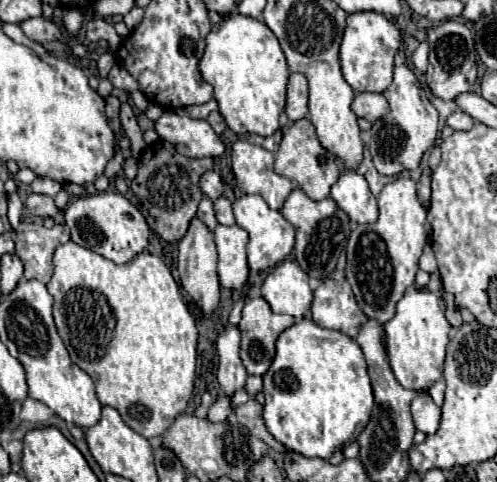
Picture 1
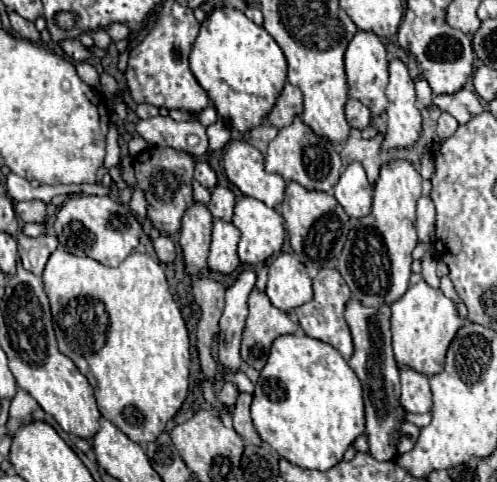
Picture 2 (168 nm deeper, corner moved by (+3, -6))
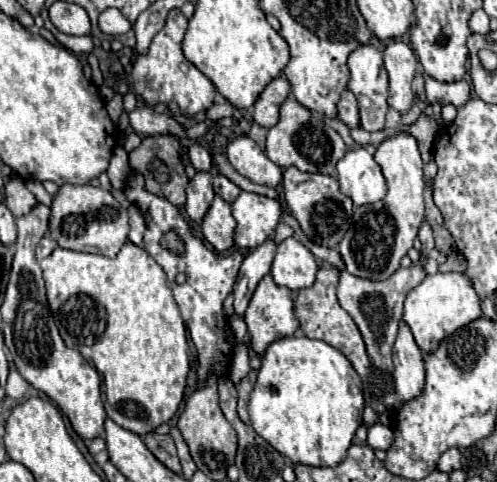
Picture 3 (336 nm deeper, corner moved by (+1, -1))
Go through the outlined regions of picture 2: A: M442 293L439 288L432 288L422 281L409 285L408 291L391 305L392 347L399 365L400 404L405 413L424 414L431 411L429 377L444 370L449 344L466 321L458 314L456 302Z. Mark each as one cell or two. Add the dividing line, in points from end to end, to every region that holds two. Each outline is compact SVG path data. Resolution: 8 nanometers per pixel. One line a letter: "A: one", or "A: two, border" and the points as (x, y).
A: two, border (399, 365), (405, 364), (428, 377)

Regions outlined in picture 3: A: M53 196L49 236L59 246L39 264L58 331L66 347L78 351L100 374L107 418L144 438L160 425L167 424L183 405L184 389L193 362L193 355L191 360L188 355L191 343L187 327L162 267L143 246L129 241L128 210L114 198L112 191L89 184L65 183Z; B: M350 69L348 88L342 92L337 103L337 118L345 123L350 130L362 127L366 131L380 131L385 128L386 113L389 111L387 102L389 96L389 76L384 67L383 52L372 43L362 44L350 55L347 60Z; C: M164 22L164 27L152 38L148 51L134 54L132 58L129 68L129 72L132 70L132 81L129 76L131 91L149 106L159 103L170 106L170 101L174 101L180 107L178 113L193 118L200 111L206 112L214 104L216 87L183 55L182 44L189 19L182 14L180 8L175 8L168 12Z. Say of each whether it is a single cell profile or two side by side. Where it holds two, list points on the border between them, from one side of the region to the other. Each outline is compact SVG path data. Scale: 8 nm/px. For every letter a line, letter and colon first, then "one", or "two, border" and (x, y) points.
A: two, border (128, 241), (113, 257), (59, 246)
B: two, border (349, 88), (357, 101), (359, 125)
C: one

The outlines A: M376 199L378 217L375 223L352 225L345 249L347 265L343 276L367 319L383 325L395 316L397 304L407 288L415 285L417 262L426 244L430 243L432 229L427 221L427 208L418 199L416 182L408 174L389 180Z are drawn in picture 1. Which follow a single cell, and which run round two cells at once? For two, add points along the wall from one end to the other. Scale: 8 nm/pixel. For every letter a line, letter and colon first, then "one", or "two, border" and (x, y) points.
A: one

